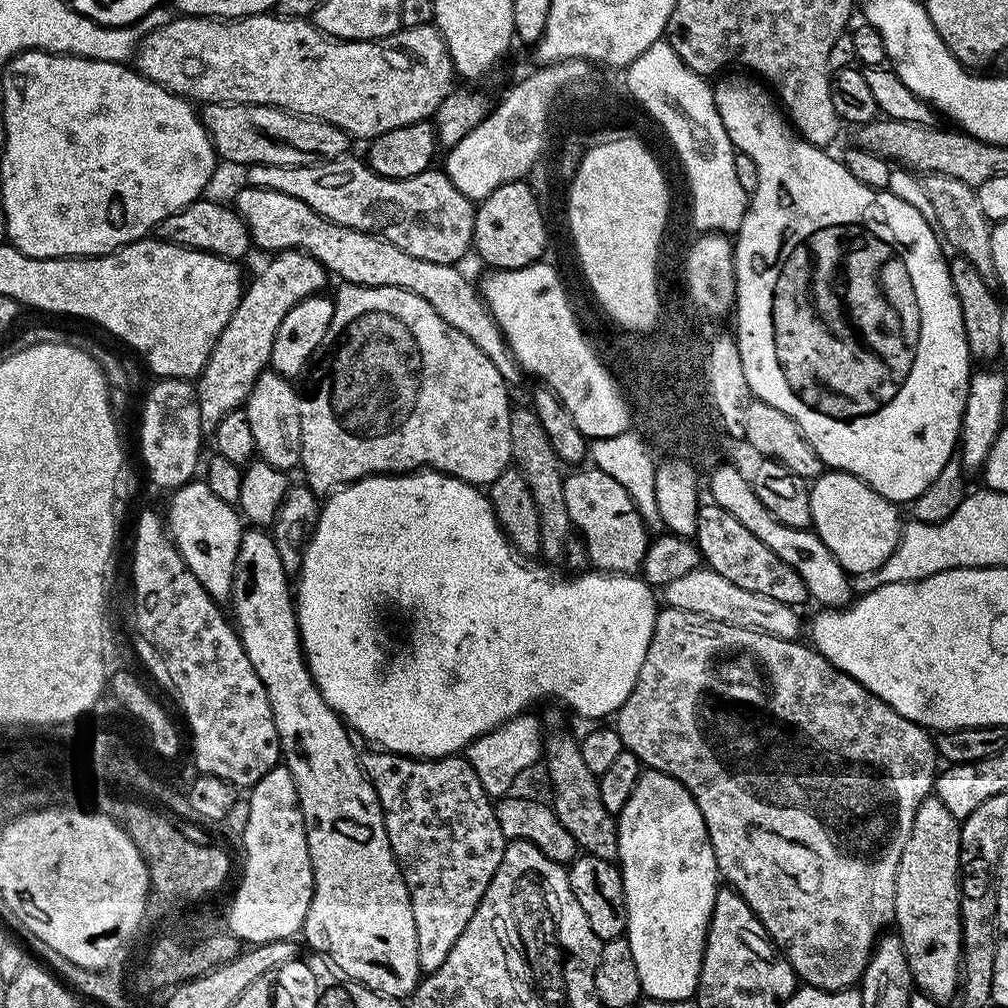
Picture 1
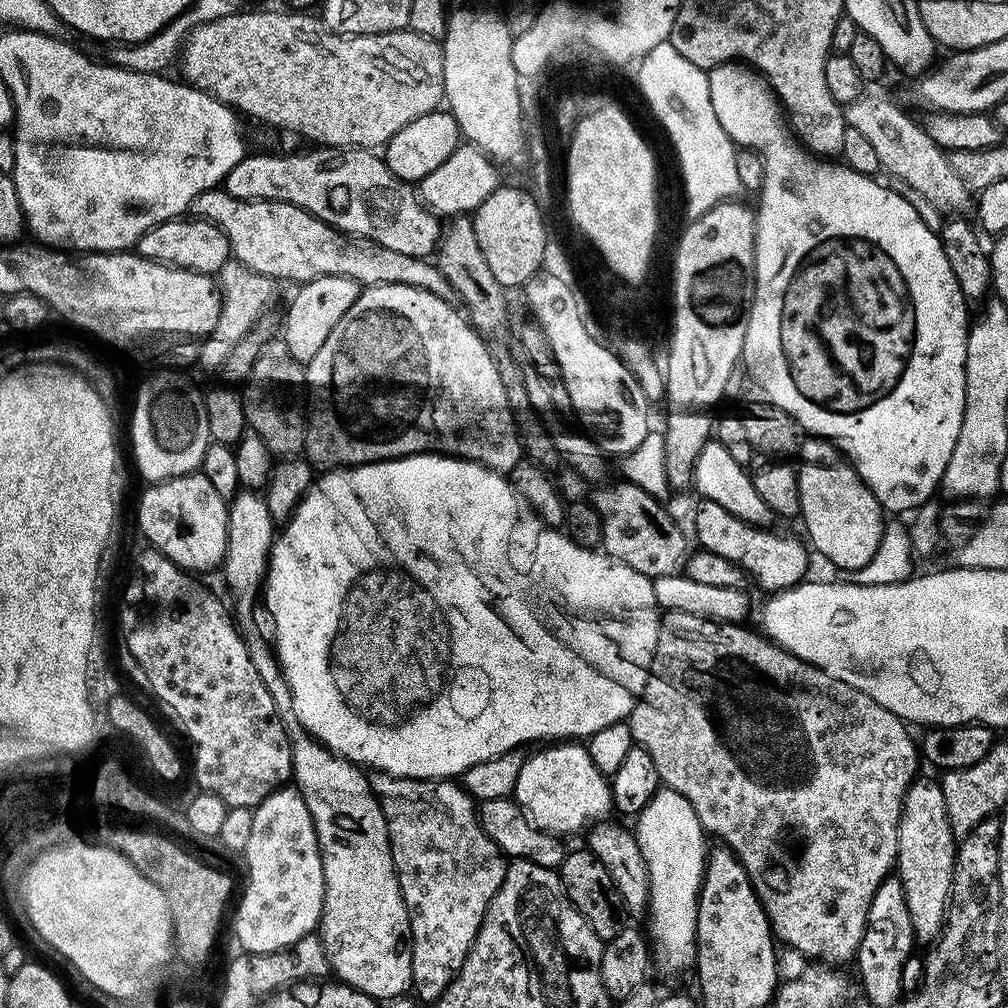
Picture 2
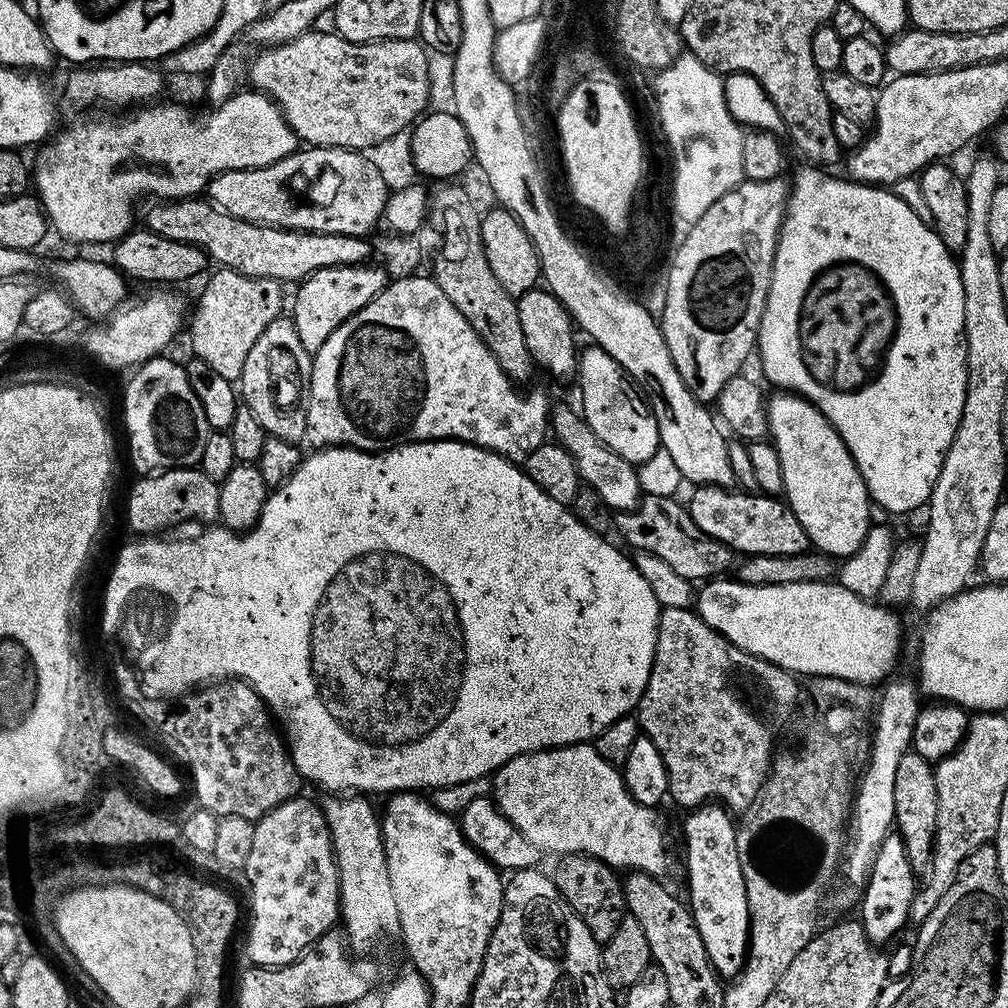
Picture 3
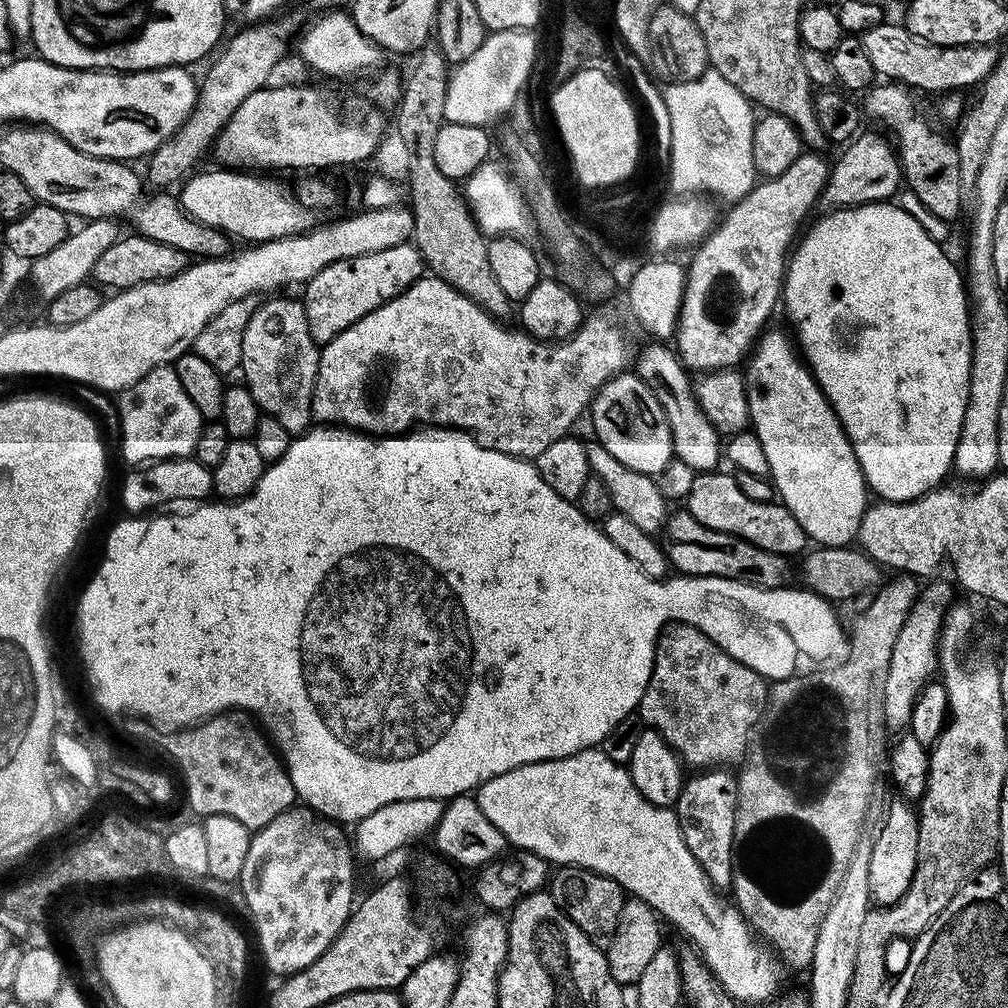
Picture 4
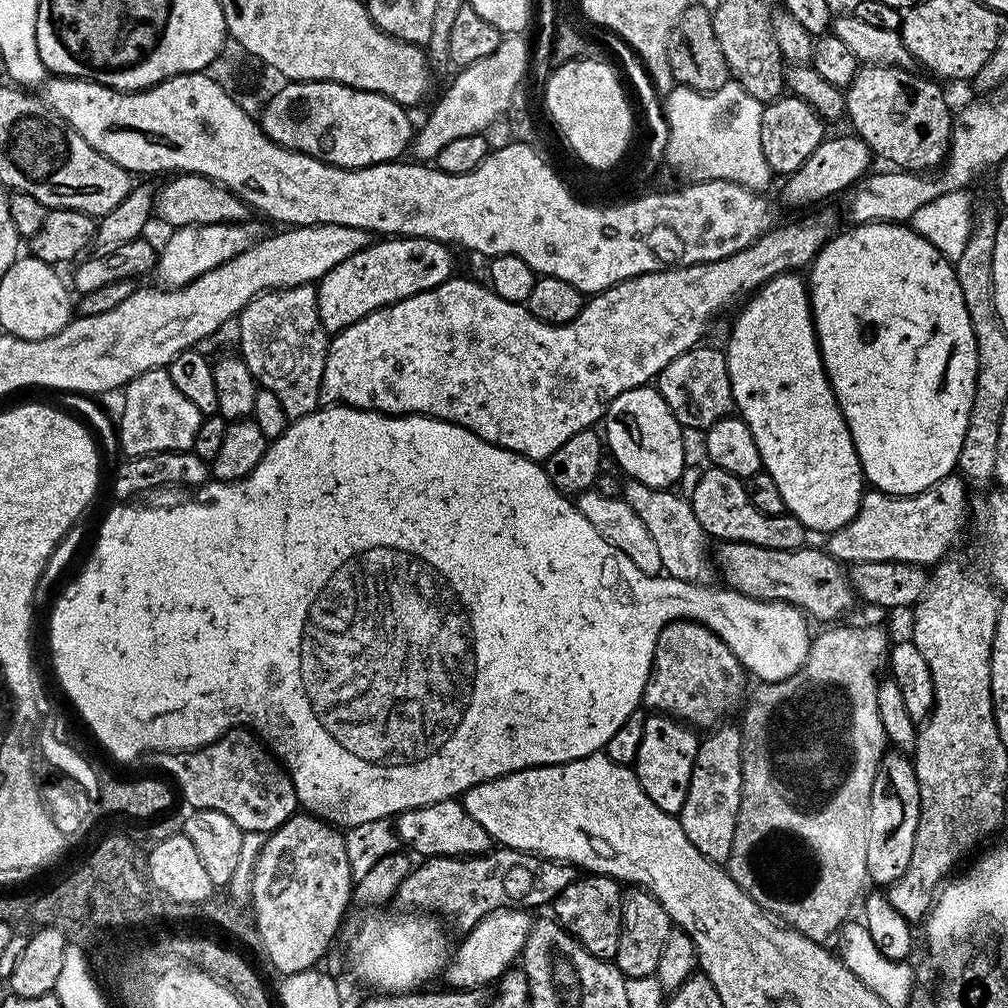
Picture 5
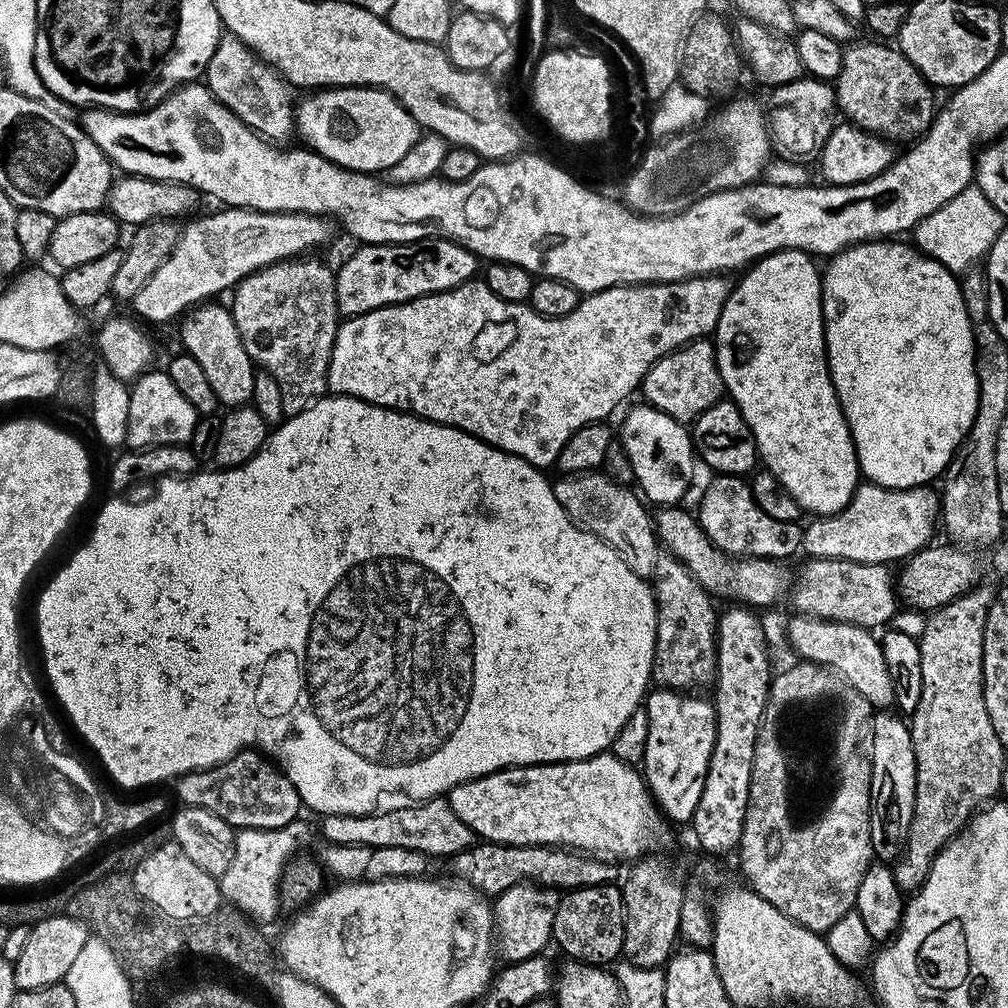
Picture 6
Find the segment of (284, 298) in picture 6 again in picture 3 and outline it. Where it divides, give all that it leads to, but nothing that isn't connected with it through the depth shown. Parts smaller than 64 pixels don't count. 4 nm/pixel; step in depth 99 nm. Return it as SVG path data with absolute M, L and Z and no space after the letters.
M281 314L277 317L276 320L270 322L266 326L265 330L262 331L261 336L258 338L257 342L254 343L254 346L250 349L250 354L246 357L246 362L244 367L242 367L242 372L240 379L238 381L238 392L242 397L243 407L246 407L250 410L250 414L254 414L254 418L258 418L258 422L262 422L264 431L268 433L269 436L277 436L282 438L286 442L291 444L300 444L304 440L304 431L306 430L306 414L308 413L308 381L312 378L312 357L313 353L310 353L306 350L306 346L302 346L302 342L298 339L298 330L294 328L294 322L287 315Z

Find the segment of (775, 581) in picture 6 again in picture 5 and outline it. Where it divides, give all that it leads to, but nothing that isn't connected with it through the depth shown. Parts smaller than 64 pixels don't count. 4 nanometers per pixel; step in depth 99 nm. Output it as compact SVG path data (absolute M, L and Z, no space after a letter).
M631 478L623 481L622 498L630 510L642 518L662 558L662 569L671 579L706 585L711 585L715 581L712 579L717 579L718 572L710 555L710 544L708 548L710 540L694 514L691 499L684 499L679 491L651 488Z

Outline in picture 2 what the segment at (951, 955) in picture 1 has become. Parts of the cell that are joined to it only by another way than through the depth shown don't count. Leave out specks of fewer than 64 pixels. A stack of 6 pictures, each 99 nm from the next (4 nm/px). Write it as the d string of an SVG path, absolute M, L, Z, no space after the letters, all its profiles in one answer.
M939 779L913 780L904 794L900 811L896 868L906 894L906 906L910 910L910 922L917 941L935 941L944 928L957 847L958 838L948 821L946 798Z

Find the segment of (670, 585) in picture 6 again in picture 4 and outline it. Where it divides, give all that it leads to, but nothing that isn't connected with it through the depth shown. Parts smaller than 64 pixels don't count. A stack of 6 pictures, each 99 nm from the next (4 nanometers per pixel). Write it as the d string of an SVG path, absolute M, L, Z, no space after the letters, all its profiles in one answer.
M673 622L660 630L650 682L640 699L638 715L651 731L672 747L689 769L711 770L717 766L739 765L748 750L750 733L768 703L770 684L750 666L730 658L715 642L694 626Z

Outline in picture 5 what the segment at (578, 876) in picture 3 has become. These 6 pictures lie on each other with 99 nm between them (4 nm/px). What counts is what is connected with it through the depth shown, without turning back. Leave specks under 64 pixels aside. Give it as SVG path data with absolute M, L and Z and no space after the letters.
M595 874L581 875L570 885L567 892L558 894L558 898L550 905L551 915L557 924L561 924L571 936L583 946L594 958L599 960L615 961L618 954L618 938L622 930L622 891L621 881L610 876L597 876Z

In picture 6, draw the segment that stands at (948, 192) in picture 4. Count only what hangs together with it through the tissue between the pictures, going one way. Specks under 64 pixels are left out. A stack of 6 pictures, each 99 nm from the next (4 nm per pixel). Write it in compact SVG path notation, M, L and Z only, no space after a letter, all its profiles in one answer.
M884 42L856 43L849 43L844 48L840 77L834 81L839 111L843 115L845 112L848 115L845 117L857 128L865 128L868 132L875 132L877 136L892 142L897 142L896 140L912 142L923 137L932 127L932 121L935 120L938 111L938 100L936 104L935 96L937 93L933 85L929 84L928 79L901 54L899 47L889 46Z

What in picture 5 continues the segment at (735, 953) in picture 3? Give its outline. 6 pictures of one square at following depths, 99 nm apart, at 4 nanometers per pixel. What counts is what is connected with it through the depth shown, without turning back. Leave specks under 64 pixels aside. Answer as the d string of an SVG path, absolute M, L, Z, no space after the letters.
M717 726L701 739L698 754L694 758L694 770L690 774L690 790L686 790L686 802L678 819L686 838L694 842L694 850L711 864L727 865L730 846L734 846L734 826L740 813L742 798L742 758L740 757L739 727Z

